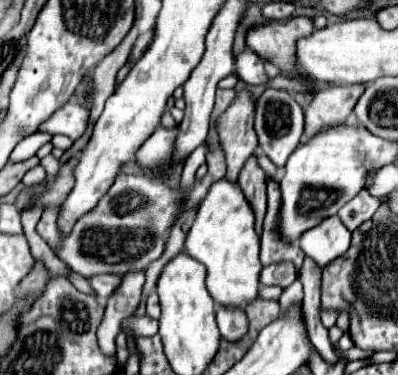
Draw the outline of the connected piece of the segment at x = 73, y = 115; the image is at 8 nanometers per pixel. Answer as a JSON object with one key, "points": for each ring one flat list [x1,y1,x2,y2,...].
{"points":[[68,101,66,107,58,109,48,121,42,123,42,127,38,127,38,131,50,133,50,135,62,133,62,135,68,135,72,141,76,141,86,131,88,115,90,115,88,109,80,107,74,101]]}

